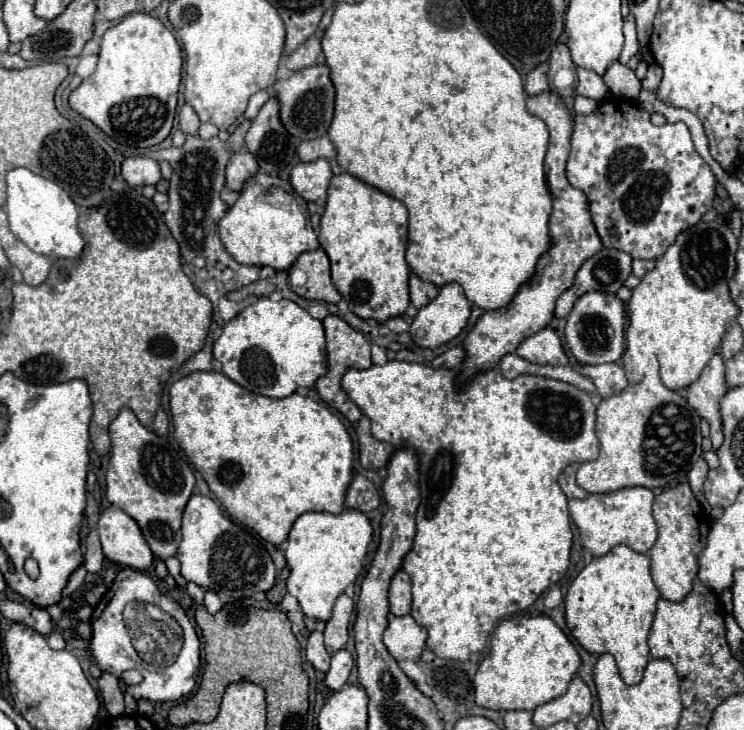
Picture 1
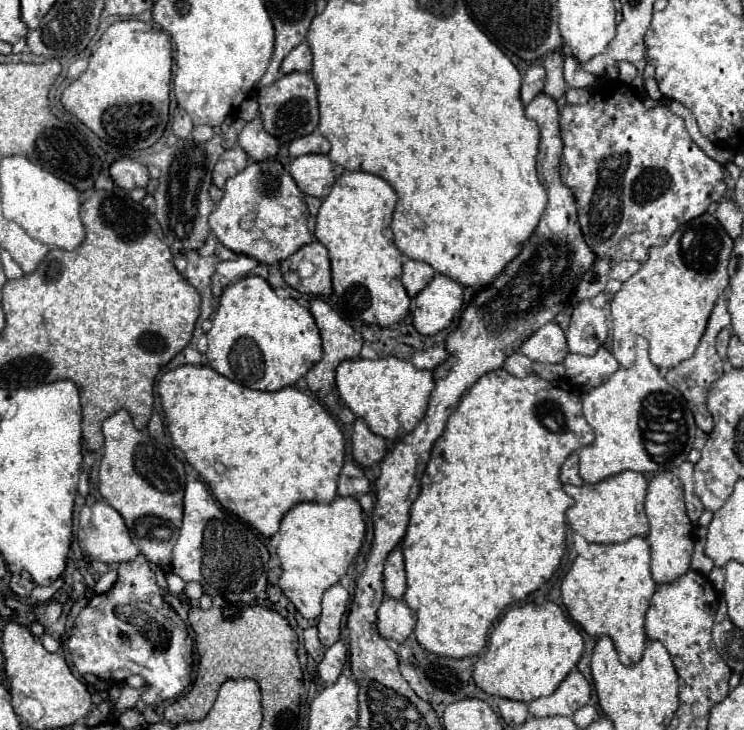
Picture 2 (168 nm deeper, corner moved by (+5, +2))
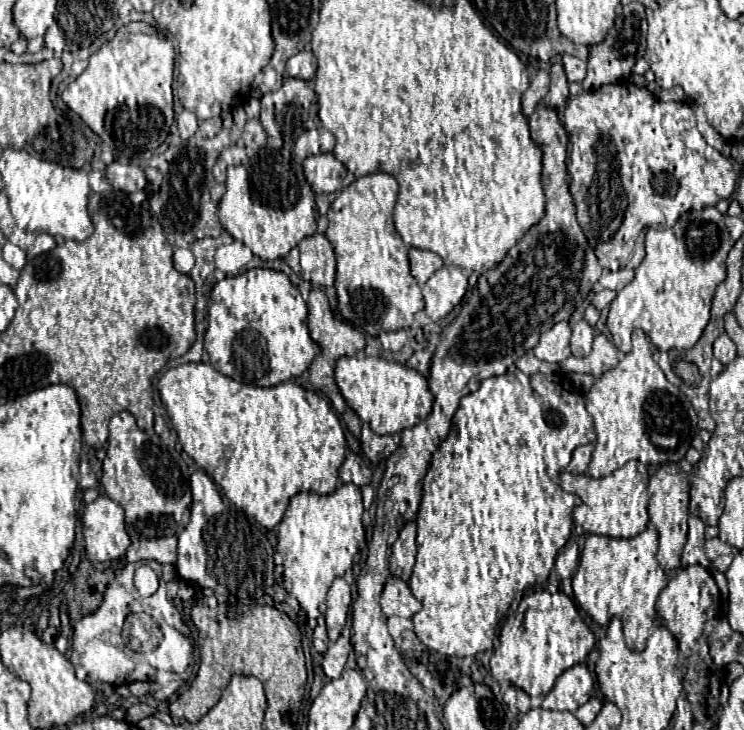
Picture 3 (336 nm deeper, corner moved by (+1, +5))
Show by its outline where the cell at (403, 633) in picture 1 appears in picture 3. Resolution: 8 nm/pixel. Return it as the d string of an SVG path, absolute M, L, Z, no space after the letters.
M391 576L381 594L381 608L387 618L389 616L411 618L415 612L421 610L421 602L417 602L417 598L413 598L409 584L405 580Z

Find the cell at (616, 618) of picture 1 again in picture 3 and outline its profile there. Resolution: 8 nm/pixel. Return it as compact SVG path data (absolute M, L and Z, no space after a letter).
M649 526L633 538L609 538L589 534L579 556L579 568L573 576L575 600L595 622L607 626L611 618L621 618L625 642L631 650L643 650L653 630L655 602L667 586L667 576L657 562L657 530Z

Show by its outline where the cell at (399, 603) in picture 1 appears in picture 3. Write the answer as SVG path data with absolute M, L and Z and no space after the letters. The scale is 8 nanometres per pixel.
M415 520L407 522L401 528L395 544L391 546L393 554L391 554L389 568L391 568L391 574L401 580L407 580L411 576L411 568L415 564L415 554L417 554L417 544L415 544L417 532L415 530L417 530Z

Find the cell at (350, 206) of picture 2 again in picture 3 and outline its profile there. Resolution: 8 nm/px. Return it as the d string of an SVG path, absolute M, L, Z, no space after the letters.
M375 172L369 176L357 178L349 184L329 206L327 212L327 232L331 246L335 248L336 278L335 290L337 295L337 310L339 314L351 322L357 330L365 330L371 336L379 336L381 332L395 332L401 328L409 328L413 324L415 314L423 310L423 296L421 286L409 272L409 258L407 248L393 226L393 206L397 200L399 184L391 174Z

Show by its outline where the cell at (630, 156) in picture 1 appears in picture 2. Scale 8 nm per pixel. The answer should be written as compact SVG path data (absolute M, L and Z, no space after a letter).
M615 83L613 87L609 85L605 91L601 91L601 93L595 93L591 99L589 99L589 103L585 103L585 105L567 105L563 111L561 111L561 137L563 137L563 157L561 157L561 181L575 193L575 197L577 197L577 203L579 203L579 223L581 223L581 227L583 227L583 235L585 235L585 243L591 247L591 251L595 253L595 255L611 255L611 259L613 261L623 261L627 259L634 259L637 261L637 256L642 255L644 247L644 261L639 261L643 263L646 261L648 257L648 249L653 246L663 246L665 245L665 241L683 225L683 223L687 223L687 221L691 221L691 219L695 219L695 217L699 217L699 215L703 215L705 211L707 211L707 207L713 203L713 201L721 201L723 199L723 195L725 195L725 183L723 183L723 175L725 175L725 171L723 171L723 167L719 165L719 163L715 163L713 159L709 159L695 143L693 143L693 139L687 135L687 131L685 131L685 125L683 125L683 119L681 117L677 117L677 115L673 115L667 107L663 107L663 105L657 105L655 109L647 109L643 103L641 103L641 99L633 93L633 89L629 87L629 85L625 85L625 83Z

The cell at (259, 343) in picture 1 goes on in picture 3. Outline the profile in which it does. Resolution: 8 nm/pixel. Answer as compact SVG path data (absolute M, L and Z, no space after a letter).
M251 268L243 274L219 280L211 290L207 324L209 326L205 332L205 350L211 356L211 366L217 372L243 384L267 388L285 380L293 380L309 368L309 364L319 352L307 330L307 304L301 298L301 292L291 284L289 276L279 270Z

